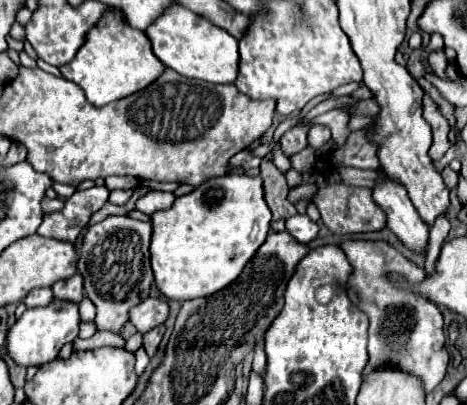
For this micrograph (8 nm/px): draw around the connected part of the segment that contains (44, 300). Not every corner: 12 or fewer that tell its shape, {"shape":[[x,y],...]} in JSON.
{"shape":[[35,288],[25,296],[27,308],[53,300],[51,288]]}

